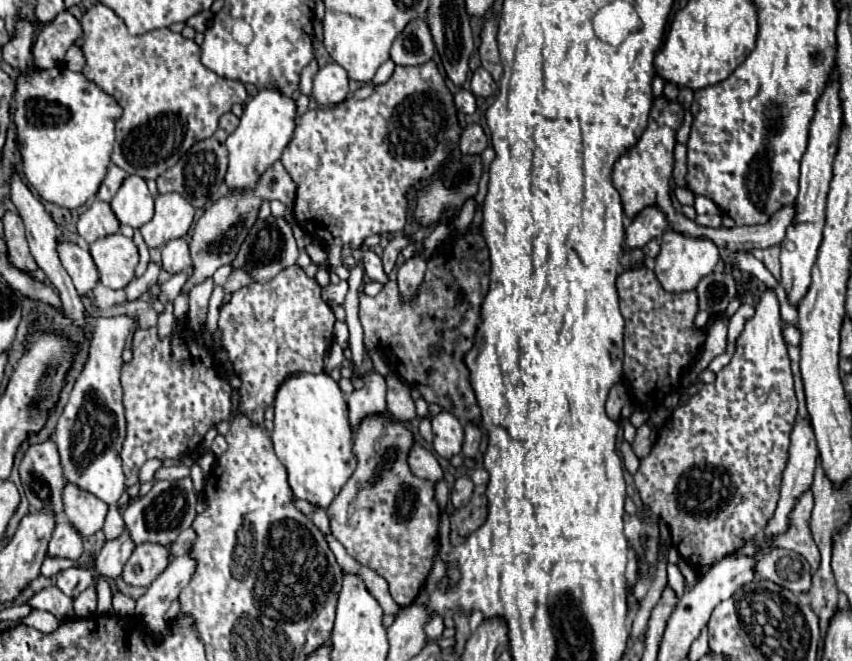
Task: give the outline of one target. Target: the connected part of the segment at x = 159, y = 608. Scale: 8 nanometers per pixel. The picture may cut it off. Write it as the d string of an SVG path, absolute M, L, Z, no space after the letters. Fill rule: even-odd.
M190 553L176 557L170 561L168 569L156 577L156 581L148 587L148 591L138 597L136 601L136 615L142 617L144 623L149 623L153 638L159 639L166 627L164 613L178 599L180 591L188 585L190 577L194 575L196 561Z

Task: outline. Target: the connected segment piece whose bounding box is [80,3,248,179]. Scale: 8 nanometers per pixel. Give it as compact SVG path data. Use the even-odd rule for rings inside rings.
M102 3L90 7L82 15L80 23L84 29L82 51L86 55L86 67L82 73L108 95L112 95L124 111L116 125L112 163L126 173L138 175L142 179L156 179L166 169L176 165L194 143L210 137L218 127L218 119L228 113L234 103L244 103L248 97L240 81L222 79L200 63L200 47L194 39L184 39L180 33L172 33L170 29L154 29L144 35L130 35L124 21Z

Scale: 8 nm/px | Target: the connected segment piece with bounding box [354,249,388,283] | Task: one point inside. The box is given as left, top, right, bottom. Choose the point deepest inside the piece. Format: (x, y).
(372, 264)

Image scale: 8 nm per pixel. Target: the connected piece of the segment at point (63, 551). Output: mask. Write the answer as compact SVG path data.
M60 519L56 523L56 529L52 533L52 541L48 545L48 555L52 557L68 557L78 561L78 557L82 555L82 535L74 529L74 525L70 525L70 521Z

